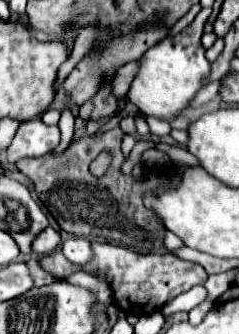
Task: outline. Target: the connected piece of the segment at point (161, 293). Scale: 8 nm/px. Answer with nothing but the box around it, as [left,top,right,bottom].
[39,243,207,315]

